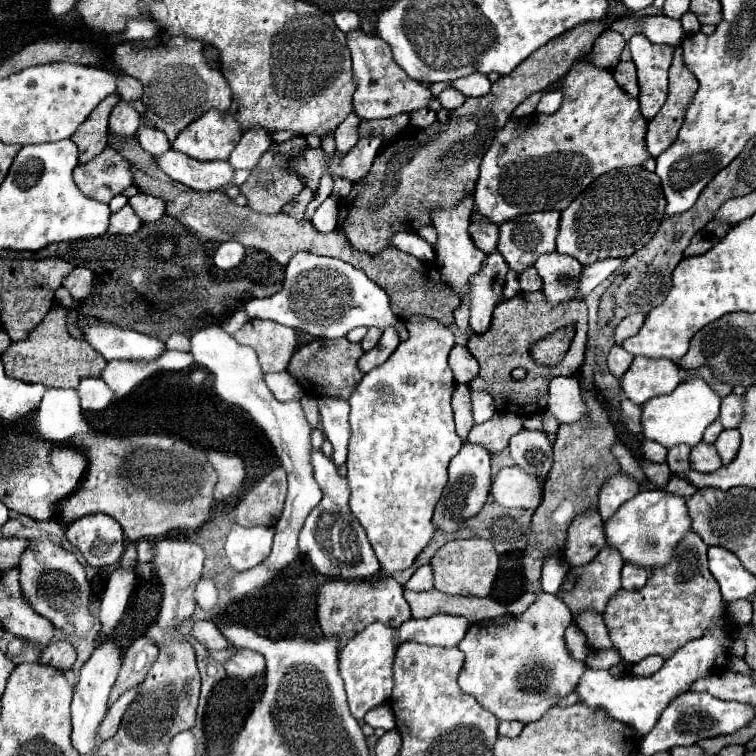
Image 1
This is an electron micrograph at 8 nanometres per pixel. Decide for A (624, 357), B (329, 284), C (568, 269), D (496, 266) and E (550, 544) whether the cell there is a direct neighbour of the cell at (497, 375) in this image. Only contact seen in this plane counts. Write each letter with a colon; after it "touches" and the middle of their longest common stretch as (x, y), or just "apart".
A: apart
B: apart
C: touches (556, 303)
D: touches (490, 320)
E: touches (584, 359)

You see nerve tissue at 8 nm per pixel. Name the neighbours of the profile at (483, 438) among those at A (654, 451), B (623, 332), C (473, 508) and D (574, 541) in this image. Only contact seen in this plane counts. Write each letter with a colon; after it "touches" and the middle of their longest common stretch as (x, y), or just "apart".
A: apart
B: apart
C: touches (479, 445)
D: apart

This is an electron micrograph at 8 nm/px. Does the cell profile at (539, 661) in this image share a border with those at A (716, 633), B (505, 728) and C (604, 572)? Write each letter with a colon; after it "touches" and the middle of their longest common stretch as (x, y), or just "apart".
A: touches (580, 678)
B: touches (512, 720)
C: touches (566, 605)

